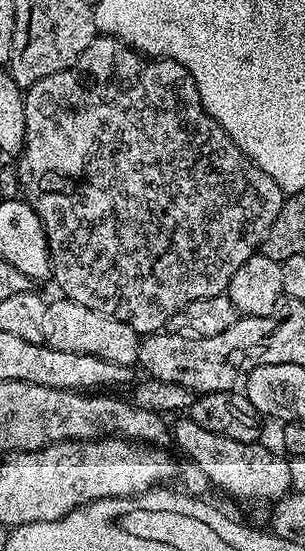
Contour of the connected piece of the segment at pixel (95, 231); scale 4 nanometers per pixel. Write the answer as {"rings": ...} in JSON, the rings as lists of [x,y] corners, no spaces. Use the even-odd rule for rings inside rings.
{"rings":[[[96,35],[93,43],[89,43],[89,47],[85,47],[83,54],[68,69],[57,71],[57,75],[49,75],[49,79],[41,79],[37,83],[33,83],[30,89],[24,92],[23,102],[25,103],[25,139],[23,140],[22,149],[17,154],[17,160],[19,160],[19,181],[23,184],[21,197],[22,200],[30,203],[33,211],[37,211],[37,215],[45,227],[47,246],[51,256],[51,277],[53,282],[55,281],[56,287],[63,292],[60,294],[66,300],[73,303],[81,303],[81,307],[89,307],[93,311],[97,311],[101,315],[109,315],[121,323],[129,323],[129,327],[133,327],[133,331],[137,331],[140,335],[150,335],[160,332],[166,326],[167,320],[177,311],[184,309],[189,303],[193,303],[197,299],[209,299],[213,295],[226,294],[229,287],[229,279],[233,279],[233,271],[237,271],[237,267],[241,267],[241,263],[245,263],[245,259],[254,257],[256,253],[260,252],[265,235],[269,231],[269,227],[273,227],[273,219],[277,219],[277,215],[283,206],[285,200],[284,191],[273,179],[269,179],[269,175],[265,175],[265,171],[261,171],[261,167],[257,167],[252,163],[239,150],[237,143],[233,143],[233,139],[229,134],[205,112],[201,103],[201,95],[197,91],[197,83],[193,79],[193,75],[189,75],[189,71],[185,71],[185,67],[181,67],[181,63],[171,61],[167,57],[148,59],[144,54],[137,52],[137,50],[124,43],[124,41],[118,41],[116,37]]]}

